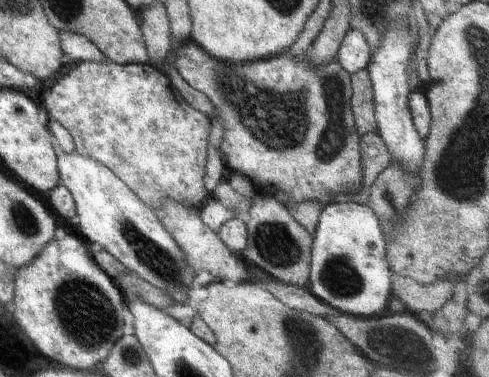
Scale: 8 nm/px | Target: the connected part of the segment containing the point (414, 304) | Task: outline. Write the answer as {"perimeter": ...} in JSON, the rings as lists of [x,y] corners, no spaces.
{"perimeter":[[[391,274],[391,294],[398,298],[403,310],[416,315],[422,311],[434,313],[438,312],[446,302],[452,298],[452,286],[463,280],[464,277],[454,276],[454,278],[444,278],[442,282],[434,282],[430,286],[418,284],[416,280]]]}

